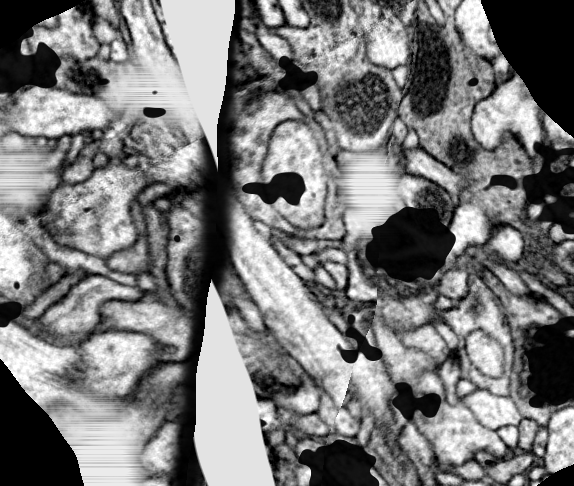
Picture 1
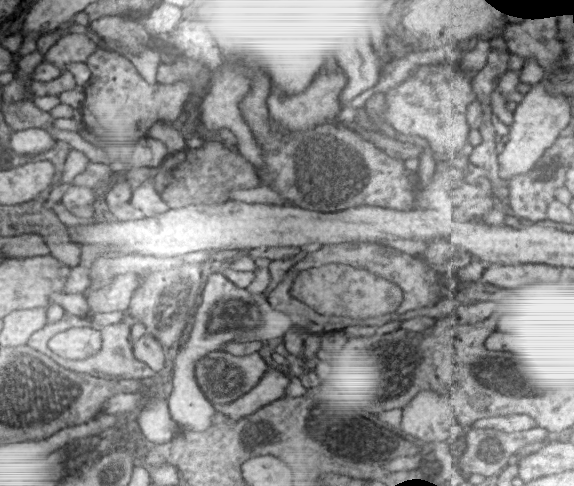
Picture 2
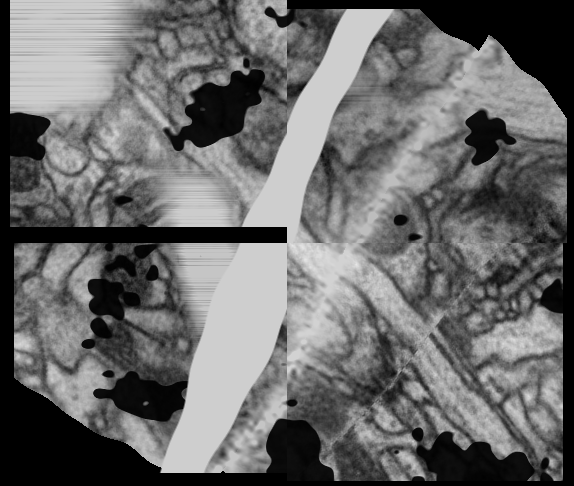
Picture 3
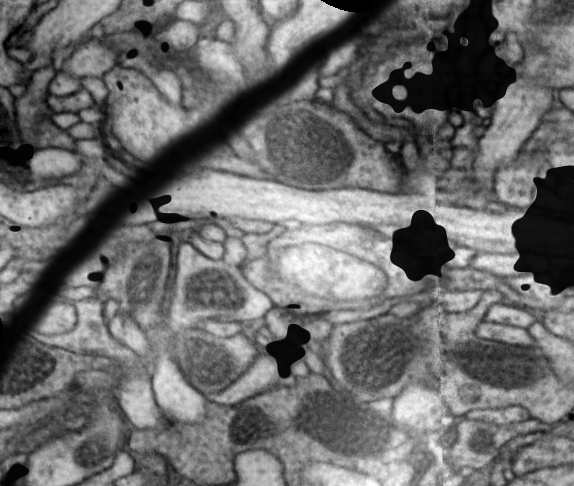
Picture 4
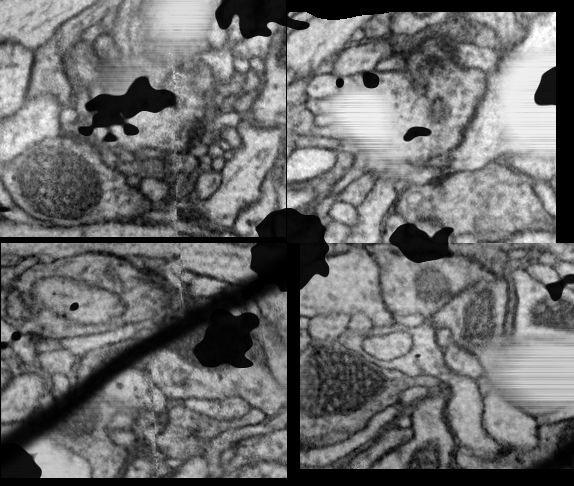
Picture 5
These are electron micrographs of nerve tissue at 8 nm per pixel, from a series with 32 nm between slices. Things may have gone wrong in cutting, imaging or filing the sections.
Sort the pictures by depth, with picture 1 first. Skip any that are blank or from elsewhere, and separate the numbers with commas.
1, 2, 4, 3, 5

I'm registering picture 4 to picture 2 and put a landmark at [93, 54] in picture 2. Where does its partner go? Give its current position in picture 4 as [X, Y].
[109, 70]

